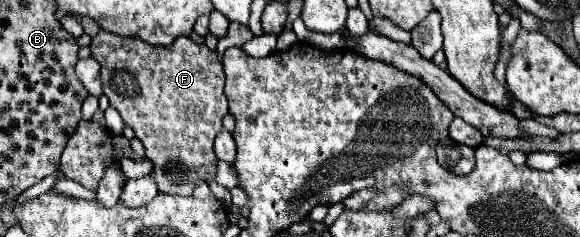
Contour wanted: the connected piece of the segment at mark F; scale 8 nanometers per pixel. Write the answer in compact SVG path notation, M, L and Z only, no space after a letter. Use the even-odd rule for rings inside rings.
M100 30L98 36L94 36L92 44L90 44L90 50L92 50L92 58L100 62L102 70L100 70L100 76L102 76L102 84L104 84L104 94L108 96L110 100L110 106L116 108L122 116L122 120L136 132L136 138L144 144L146 148L146 160L152 162L152 178L158 186L158 192L162 194L176 194L176 196L190 196L192 190L200 184L200 182L208 182L210 178L214 178L216 174L216 164L218 164L218 158L214 154L214 138L218 136L218 132L222 130L222 118L228 114L228 102L226 102L226 96L224 96L224 68L218 60L218 54L216 52L210 52L206 44L196 44L194 40L190 40L188 36L180 36L178 40L174 40L170 46L150 46L138 38L124 38L124 36L118 36L118 34L112 34L112 32L106 32L106 30Z

